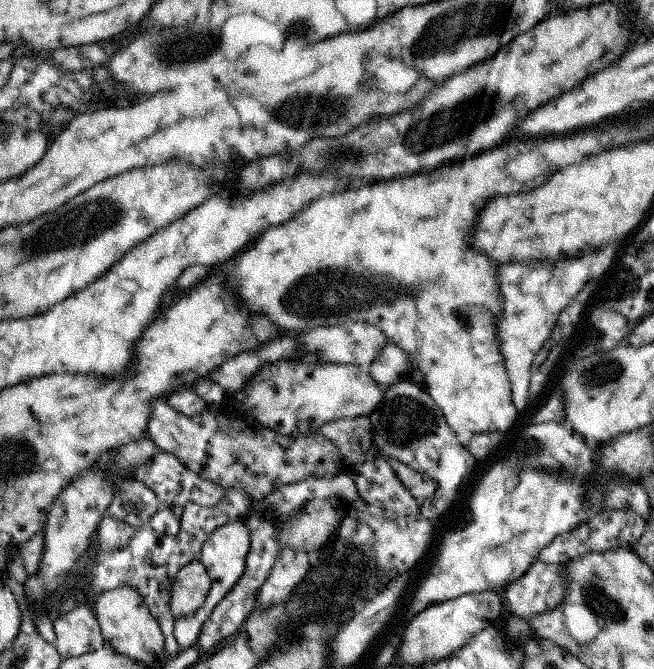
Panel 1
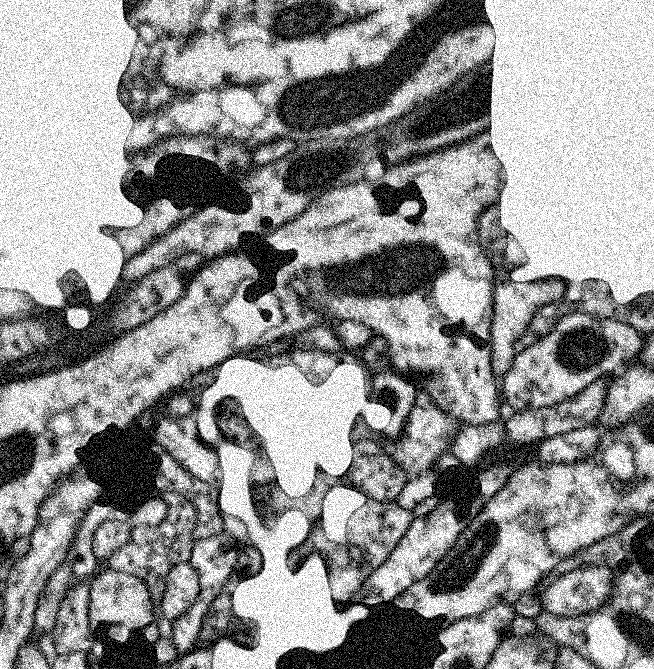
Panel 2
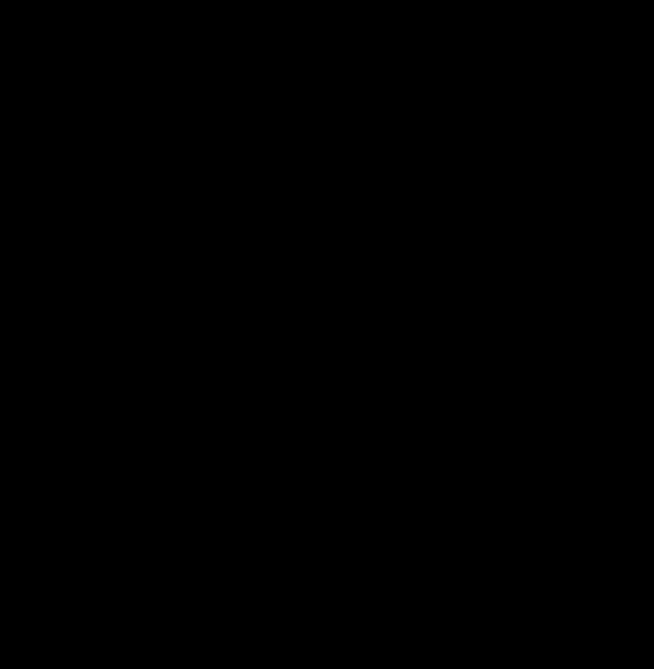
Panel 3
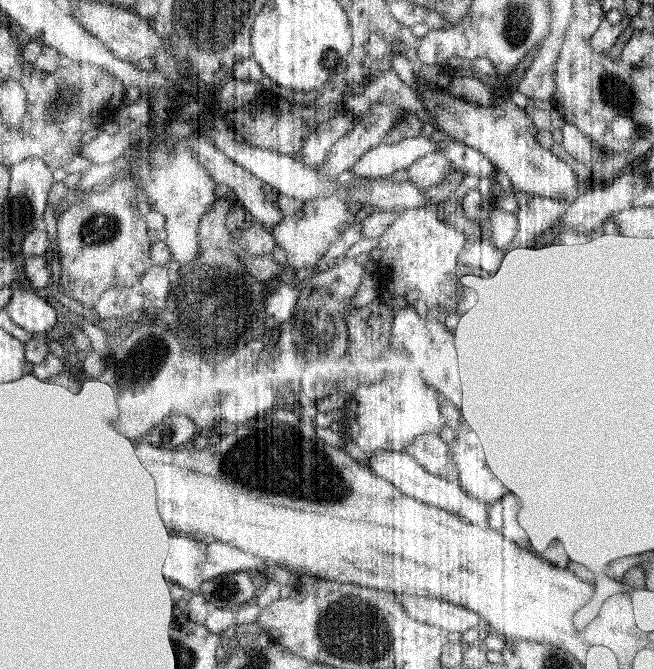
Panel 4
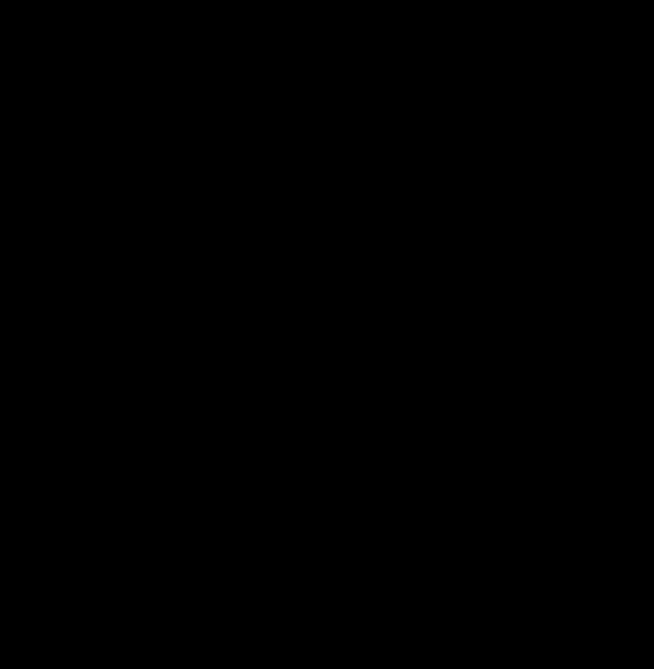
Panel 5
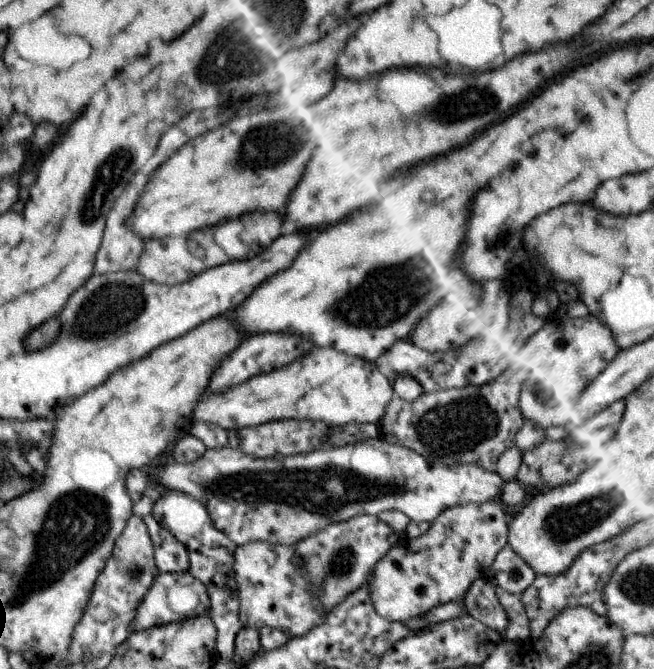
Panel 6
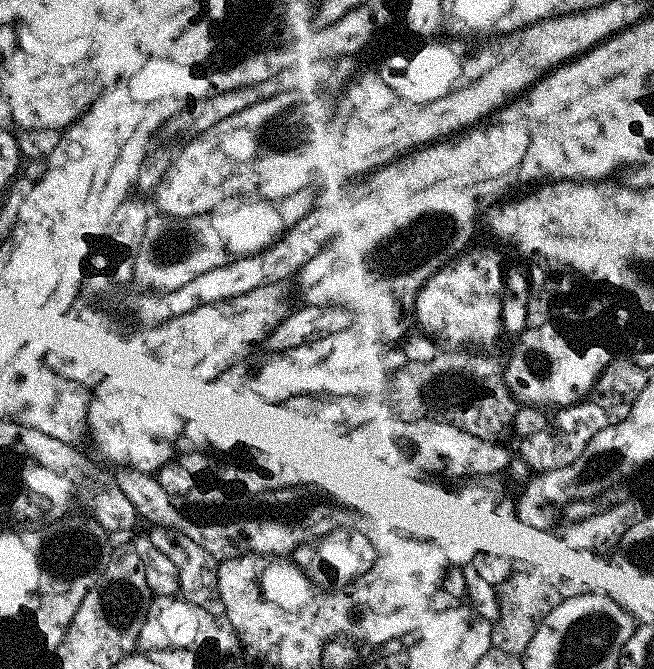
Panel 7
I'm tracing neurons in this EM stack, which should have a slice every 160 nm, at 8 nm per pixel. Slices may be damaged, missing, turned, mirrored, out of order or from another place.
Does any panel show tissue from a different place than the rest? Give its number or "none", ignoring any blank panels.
4

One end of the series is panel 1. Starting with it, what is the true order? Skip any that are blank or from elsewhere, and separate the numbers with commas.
1, 2, 6, 7

